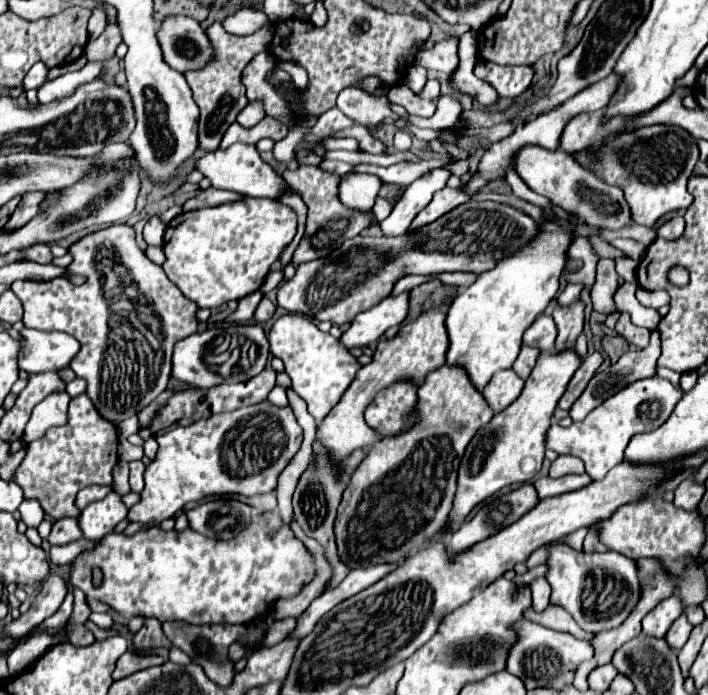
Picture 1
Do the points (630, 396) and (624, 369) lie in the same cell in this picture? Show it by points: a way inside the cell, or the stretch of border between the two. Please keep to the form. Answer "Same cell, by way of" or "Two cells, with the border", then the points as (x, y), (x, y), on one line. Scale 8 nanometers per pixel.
Two cells, with the border (593, 410), (598, 405), (601, 405), (601, 402), (606, 401), (606, 399), (615, 395), (624, 387), (630, 386), (630, 383), (653, 377), (656, 374)

